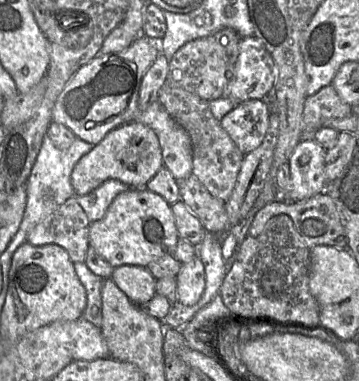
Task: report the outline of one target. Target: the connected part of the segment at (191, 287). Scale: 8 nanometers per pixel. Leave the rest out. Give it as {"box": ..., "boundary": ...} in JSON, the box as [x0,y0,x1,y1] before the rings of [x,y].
{"box":[176,257,205,306],"boundary":[[[199,257],[193,258],[181,268],[176,275],[176,299],[184,306],[198,302],[205,288],[205,271]]]}

